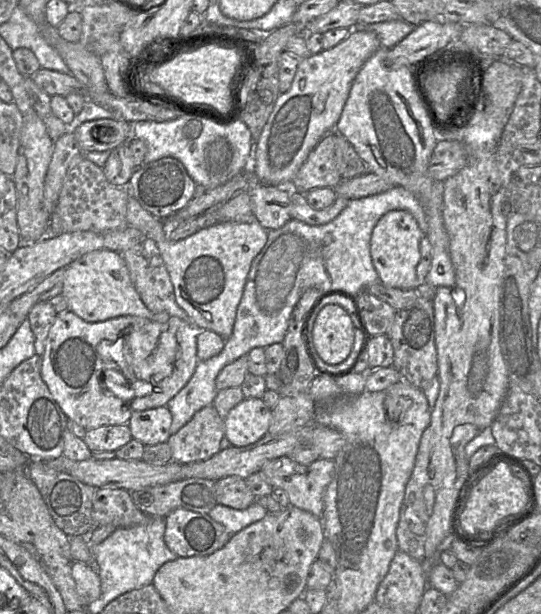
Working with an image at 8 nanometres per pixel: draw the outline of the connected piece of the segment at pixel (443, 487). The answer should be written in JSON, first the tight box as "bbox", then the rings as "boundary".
{"bbox":[396,60,524,574],"boundary":[[[494,60],[491,64],[485,64],[485,71],[484,71],[484,75],[483,75],[483,82],[482,82],[482,97],[481,97],[481,100],[479,102],[479,104],[477,105],[477,108],[469,122],[469,124],[463,128],[463,129],[460,129],[460,130],[456,130],[454,131],[453,133],[450,133],[450,134],[444,134],[442,135],[441,137],[444,139],[444,140],[457,140],[461,143],[463,143],[465,145],[465,147],[467,148],[467,151],[469,153],[469,163],[468,165],[466,165],[463,169],[461,169],[457,174],[451,176],[451,177],[448,177],[443,183],[444,183],[444,191],[443,191],[443,208],[442,208],[442,216],[443,216],[443,225],[444,225],[444,228],[448,234],[448,237],[449,237],[449,254],[450,254],[450,258],[451,258],[451,261],[452,261],[452,264],[453,264],[453,267],[454,267],[454,271],[455,271],[455,285],[451,288],[449,287],[444,287],[444,286],[441,286],[441,287],[435,287],[435,296],[432,300],[433,302],[433,309],[434,309],[434,331],[435,331],[435,345],[436,345],[436,351],[437,351],[437,362],[438,362],[438,373],[437,373],[437,376],[439,378],[439,382],[440,382],[440,386],[439,386],[439,394],[438,394],[438,397],[437,397],[437,400],[435,402],[435,405],[434,407],[431,409],[431,418],[430,418],[430,423],[429,425],[427,426],[427,428],[424,430],[422,436],[421,436],[421,439],[420,439],[420,443],[419,443],[419,446],[418,446],[418,451],[417,451],[417,454],[416,454],[416,457],[415,457],[415,464],[414,464],[414,467],[413,467],[413,471],[412,471],[412,474],[407,482],[407,485],[406,485],[406,488],[405,488],[405,496],[404,496],[404,499],[403,499],[403,502],[402,502],[402,505],[401,505],[401,508],[400,508],[400,516],[399,516],[399,522],[398,522],[398,525],[397,525],[397,528],[396,528],[396,537],[397,537],[397,542],[398,542],[398,549],[407,553],[408,555],[410,555],[412,558],[416,559],[417,561],[421,562],[422,564],[425,565],[426,567],[426,574],[427,574],[427,569],[432,566],[434,563],[438,562],[438,548],[439,548],[439,545],[442,543],[442,541],[445,539],[445,537],[449,534],[452,535],[452,531],[451,531],[451,526],[452,526],[452,515],[453,515],[453,509],[454,509],[454,506],[458,500],[458,497],[459,497],[459,494],[460,494],[460,491],[464,485],[464,482],[465,482],[465,478],[466,478],[466,475],[467,475],[467,472],[469,470],[469,459],[467,459],[466,455],[465,455],[465,446],[467,445],[467,443],[469,441],[471,441],[475,436],[477,436],[483,429],[485,429],[486,427],[488,426],[491,426],[492,422],[494,421],[495,417],[497,416],[499,410],[500,410],[500,407],[506,397],[506,394],[507,394],[507,391],[508,391],[508,388],[509,388],[509,377],[508,377],[508,372],[507,372],[507,368],[506,368],[506,365],[505,365],[505,362],[504,362],[504,359],[503,359],[503,356],[502,356],[502,353],[501,353],[501,349],[500,349],[500,345],[499,345],[499,322],[500,322],[500,311],[499,311],[499,305],[500,305],[500,288],[501,288],[501,283],[502,283],[502,277],[503,277],[503,272],[504,272],[504,259],[505,259],[505,256],[506,256],[506,244],[507,244],[507,237],[506,237],[506,217],[505,215],[503,214],[503,212],[501,211],[501,203],[503,201],[503,188],[501,187],[501,179],[500,179],[500,174],[498,172],[498,169],[496,167],[496,151],[497,151],[497,148],[498,148],[498,144],[499,144],[499,141],[500,141],[500,138],[501,138],[501,135],[502,135],[502,132],[504,130],[504,127],[512,113],[512,110],[513,110],[513,107],[514,107],[514,104],[515,104],[515,101],[517,99],[517,96],[518,94],[520,93],[521,91],[521,66],[524,66],[524,65],[507,65],[505,64],[504,62],[501,62],[499,60]]]}

